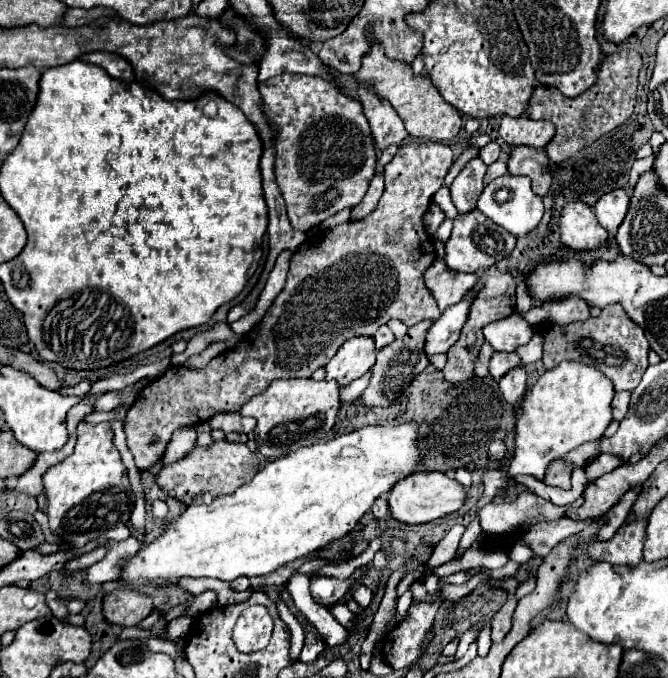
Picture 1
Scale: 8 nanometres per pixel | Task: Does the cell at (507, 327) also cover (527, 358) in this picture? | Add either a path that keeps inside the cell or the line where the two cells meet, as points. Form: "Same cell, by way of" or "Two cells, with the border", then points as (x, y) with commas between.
Two cells, with the border (515, 352), (519, 347), (522, 347), (524, 344), (528, 344), (528, 342), (532, 339), (532, 336), (535, 334), (535, 331), (537, 329)

